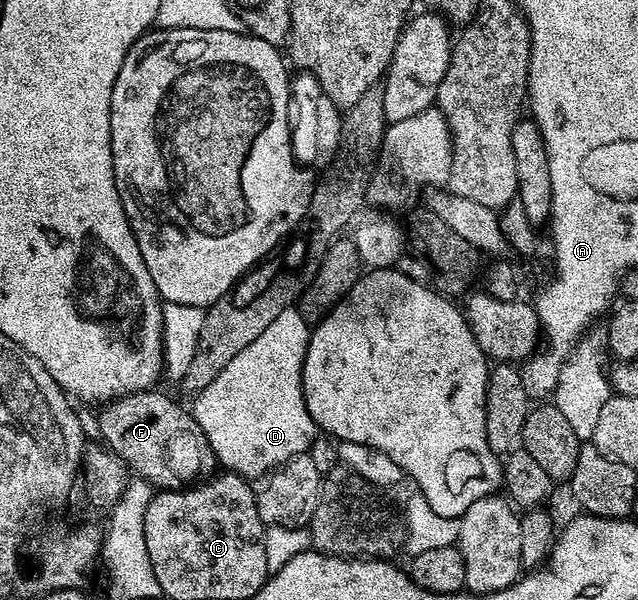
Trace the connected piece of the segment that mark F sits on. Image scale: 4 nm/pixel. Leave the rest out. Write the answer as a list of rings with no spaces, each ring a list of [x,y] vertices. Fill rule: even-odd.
[[[158,388],[115,398],[114,401],[105,403],[99,410],[102,410],[98,414],[98,430],[103,438],[101,441],[111,454],[116,455],[139,479],[150,483],[152,487],[158,490],[180,490],[197,483],[203,475],[210,476],[215,473],[214,453],[200,424],[196,424],[193,413],[187,407],[185,410],[184,407],[177,406],[168,395],[161,394]]]

